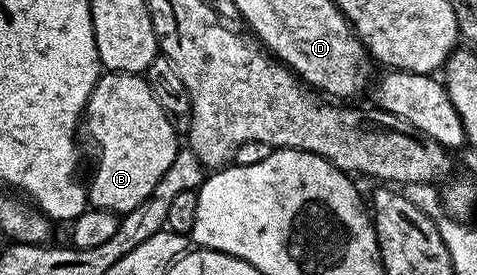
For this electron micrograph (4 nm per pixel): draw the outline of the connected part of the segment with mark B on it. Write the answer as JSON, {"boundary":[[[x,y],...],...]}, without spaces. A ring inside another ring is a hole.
{"boundary":[[[116,72],[102,73],[97,79],[95,88],[91,92],[89,102],[85,105],[83,126],[89,129],[91,137],[97,141],[101,149],[101,159],[97,162],[97,175],[93,183],[88,183],[89,206],[99,210],[111,210],[120,216],[131,208],[139,208],[147,196],[159,184],[163,172],[171,168],[171,160],[175,160],[179,149],[178,131],[173,129],[173,121],[165,115],[159,100],[151,92],[141,74],[118,74]]]}

